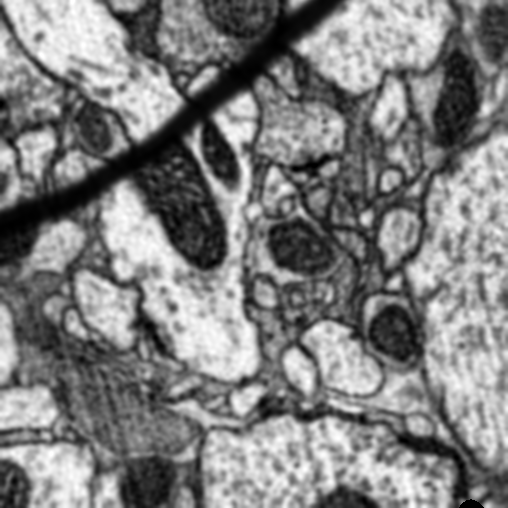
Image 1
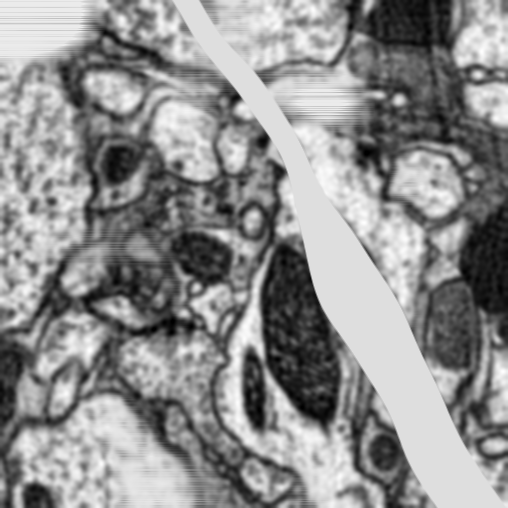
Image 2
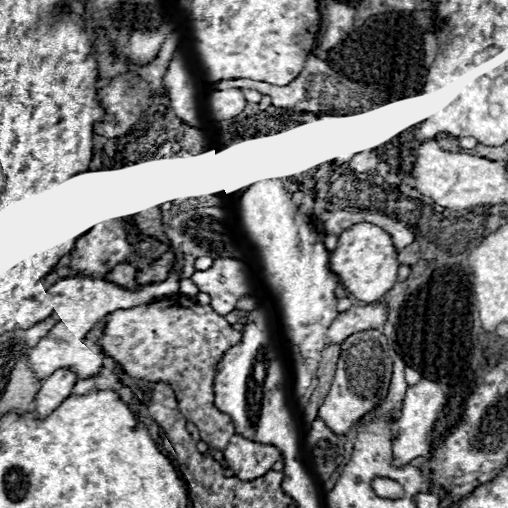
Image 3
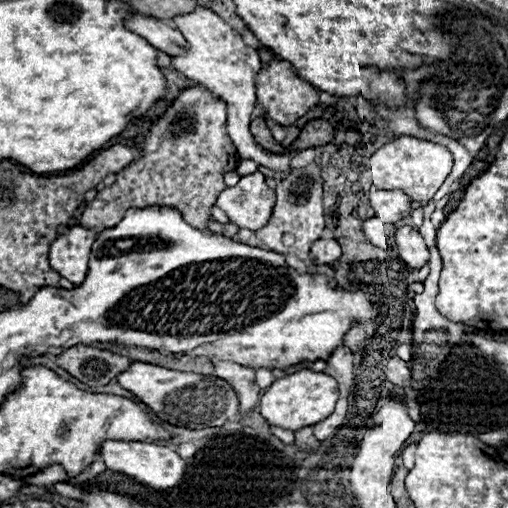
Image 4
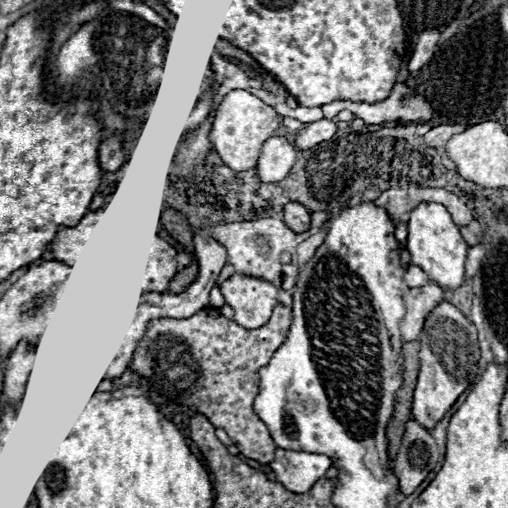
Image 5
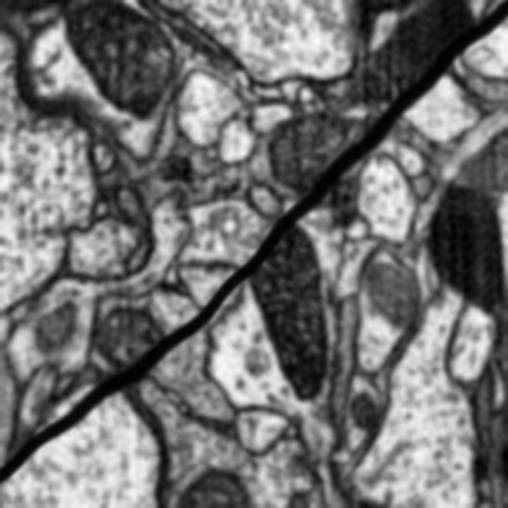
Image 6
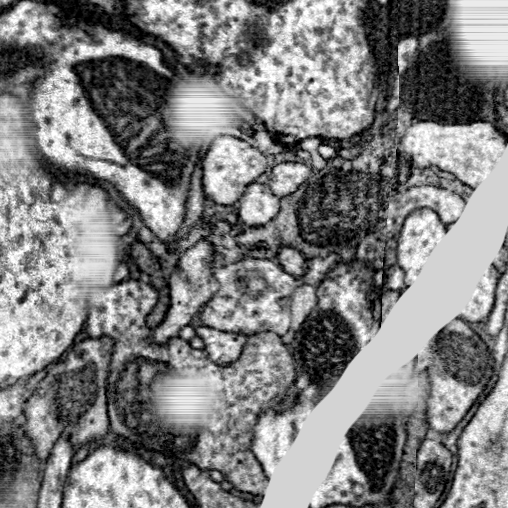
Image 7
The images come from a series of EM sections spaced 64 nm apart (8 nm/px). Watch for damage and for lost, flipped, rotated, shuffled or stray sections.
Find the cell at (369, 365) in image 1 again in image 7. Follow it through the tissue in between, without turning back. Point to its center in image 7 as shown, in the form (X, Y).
(231, 165)

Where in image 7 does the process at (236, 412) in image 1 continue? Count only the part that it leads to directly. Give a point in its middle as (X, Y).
(287, 178)

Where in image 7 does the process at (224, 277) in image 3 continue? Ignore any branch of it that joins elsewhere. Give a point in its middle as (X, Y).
(224, 347)

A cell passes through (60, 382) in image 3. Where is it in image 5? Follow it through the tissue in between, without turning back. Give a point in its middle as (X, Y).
(24, 361)

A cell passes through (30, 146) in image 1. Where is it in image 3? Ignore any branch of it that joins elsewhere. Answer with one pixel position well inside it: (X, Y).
(422, 407)

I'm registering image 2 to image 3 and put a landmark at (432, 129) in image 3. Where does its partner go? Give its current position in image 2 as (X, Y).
(462, 64)

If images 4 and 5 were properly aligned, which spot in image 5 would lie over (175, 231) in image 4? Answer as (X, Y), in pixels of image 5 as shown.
(277, 368)

